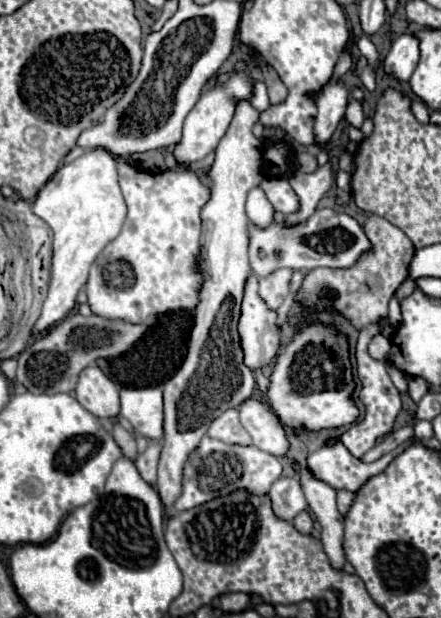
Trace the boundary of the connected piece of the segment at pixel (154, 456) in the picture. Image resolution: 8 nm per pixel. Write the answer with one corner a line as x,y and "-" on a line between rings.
151,443
151,445
145,449
145,453
137,455
137,459
135,459
135,467
137,467
139,475
141,475
149,485
155,485
155,479
157,479
159,451
161,451
161,445
159,445
159,443

